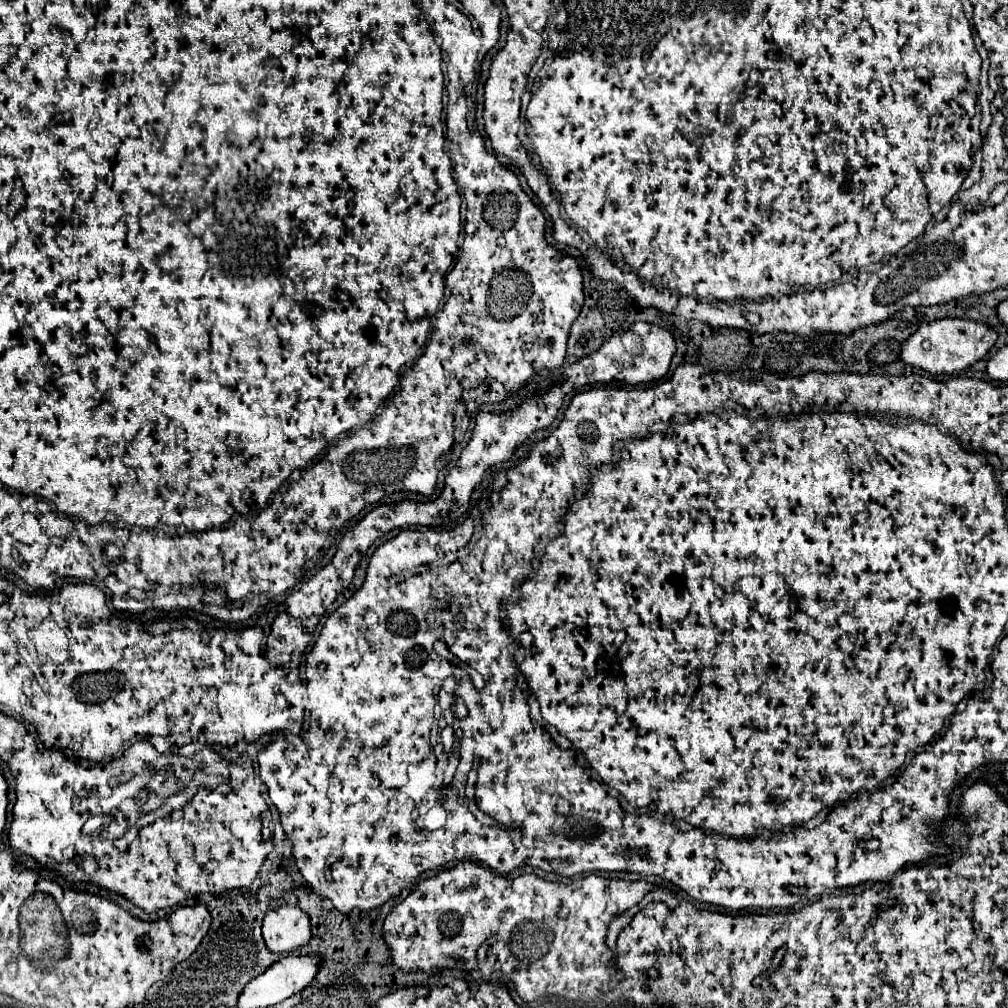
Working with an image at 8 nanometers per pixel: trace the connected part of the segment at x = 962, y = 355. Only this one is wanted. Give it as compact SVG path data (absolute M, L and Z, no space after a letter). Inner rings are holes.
M942 318L930 324L924 324L920 330L916 330L902 344L900 358L910 366L928 370L930 374L956 374L966 370L980 358L984 358L988 350L994 346L996 338L998 338L996 330L984 322L962 320L962 318Z

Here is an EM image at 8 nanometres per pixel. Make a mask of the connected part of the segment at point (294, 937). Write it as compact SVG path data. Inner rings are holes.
M278 906L264 916L262 936L270 952L294 952L300 946L306 946L312 938L310 918L298 906Z

